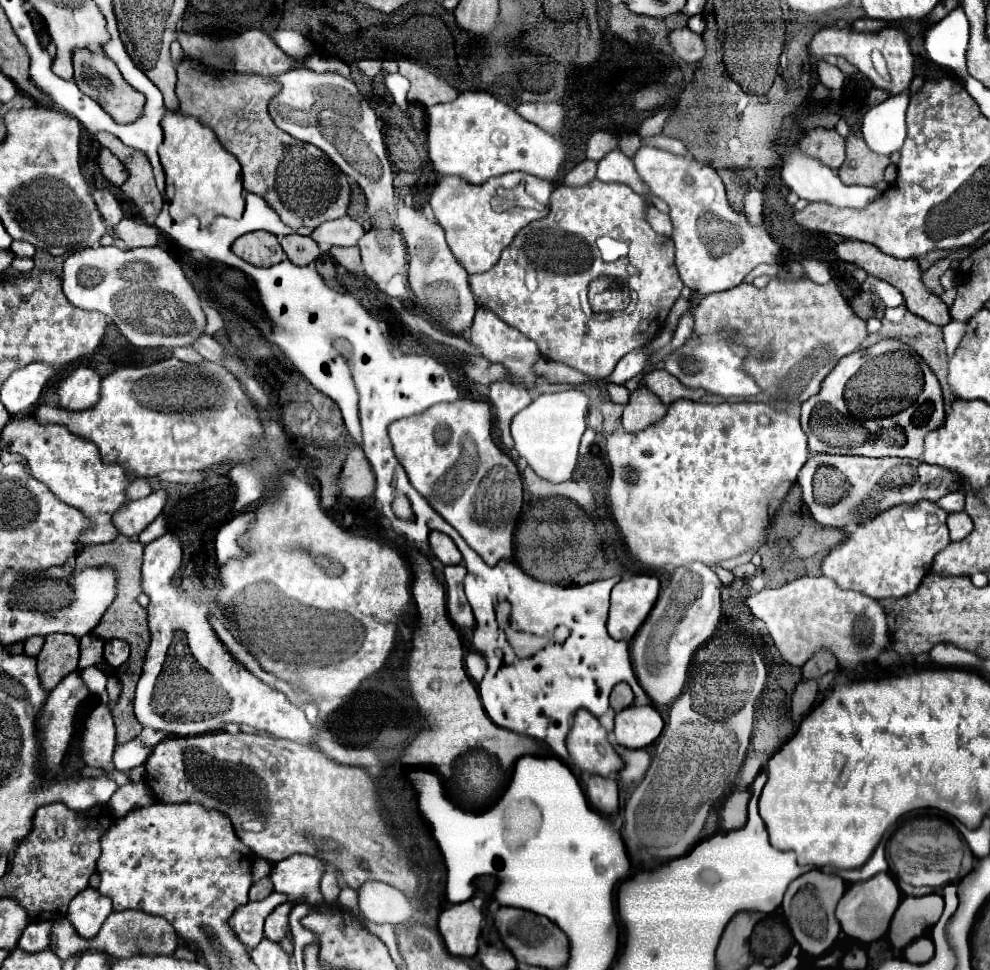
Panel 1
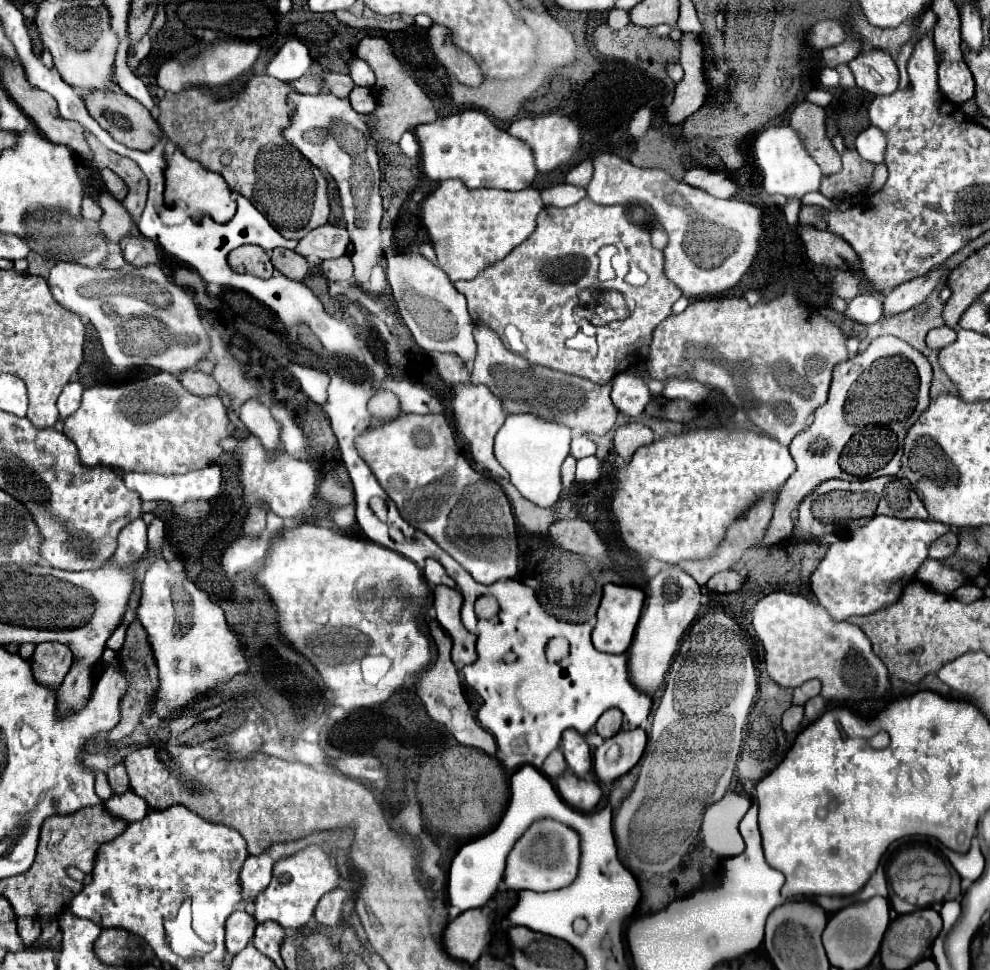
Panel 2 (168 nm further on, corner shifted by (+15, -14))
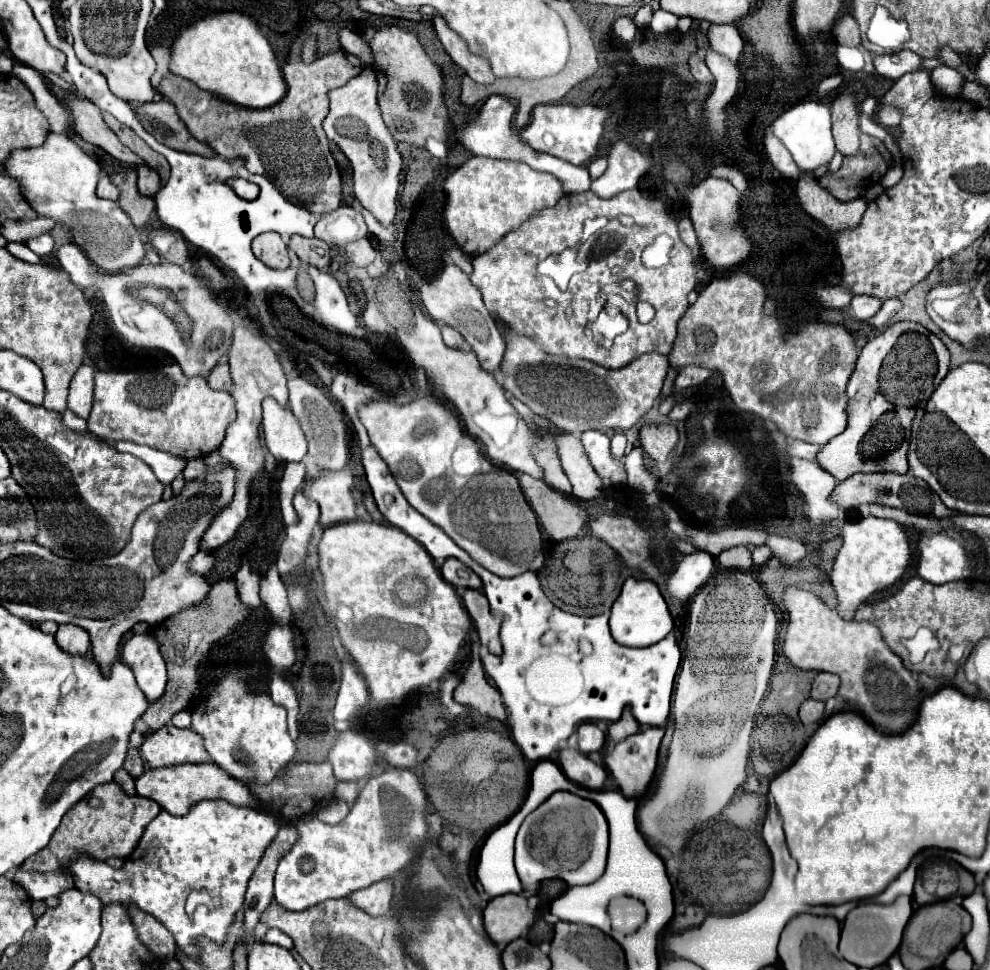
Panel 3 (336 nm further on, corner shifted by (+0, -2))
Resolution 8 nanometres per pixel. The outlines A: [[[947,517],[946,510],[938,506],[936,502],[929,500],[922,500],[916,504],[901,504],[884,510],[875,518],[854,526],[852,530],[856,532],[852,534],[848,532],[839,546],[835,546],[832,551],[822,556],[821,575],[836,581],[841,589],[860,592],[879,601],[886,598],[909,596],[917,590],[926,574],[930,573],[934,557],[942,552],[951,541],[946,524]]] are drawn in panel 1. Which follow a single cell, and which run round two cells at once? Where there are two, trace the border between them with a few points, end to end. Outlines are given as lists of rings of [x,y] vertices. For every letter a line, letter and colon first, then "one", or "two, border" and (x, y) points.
A: one

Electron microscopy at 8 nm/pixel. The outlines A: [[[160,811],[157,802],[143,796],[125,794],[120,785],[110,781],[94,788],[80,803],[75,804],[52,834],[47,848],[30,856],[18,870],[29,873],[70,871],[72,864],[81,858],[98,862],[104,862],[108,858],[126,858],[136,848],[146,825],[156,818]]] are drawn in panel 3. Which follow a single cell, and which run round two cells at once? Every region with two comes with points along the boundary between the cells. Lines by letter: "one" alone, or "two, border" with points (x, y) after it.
A: one

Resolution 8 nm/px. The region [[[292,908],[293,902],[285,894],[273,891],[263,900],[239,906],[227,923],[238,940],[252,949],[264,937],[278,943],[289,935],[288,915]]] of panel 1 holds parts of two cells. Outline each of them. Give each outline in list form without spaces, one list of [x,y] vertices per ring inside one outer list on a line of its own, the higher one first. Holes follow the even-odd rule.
[[[273,891],[270,896],[263,900],[248,901],[248,903],[239,906],[234,914],[230,916],[228,925],[233,930],[238,940],[252,949],[258,946],[258,943],[264,939],[264,921],[276,906],[289,902],[283,893]]]
[[[289,901],[276,906],[268,914],[263,926],[264,936],[267,940],[278,943],[289,935],[288,915],[292,908],[293,902]]]

